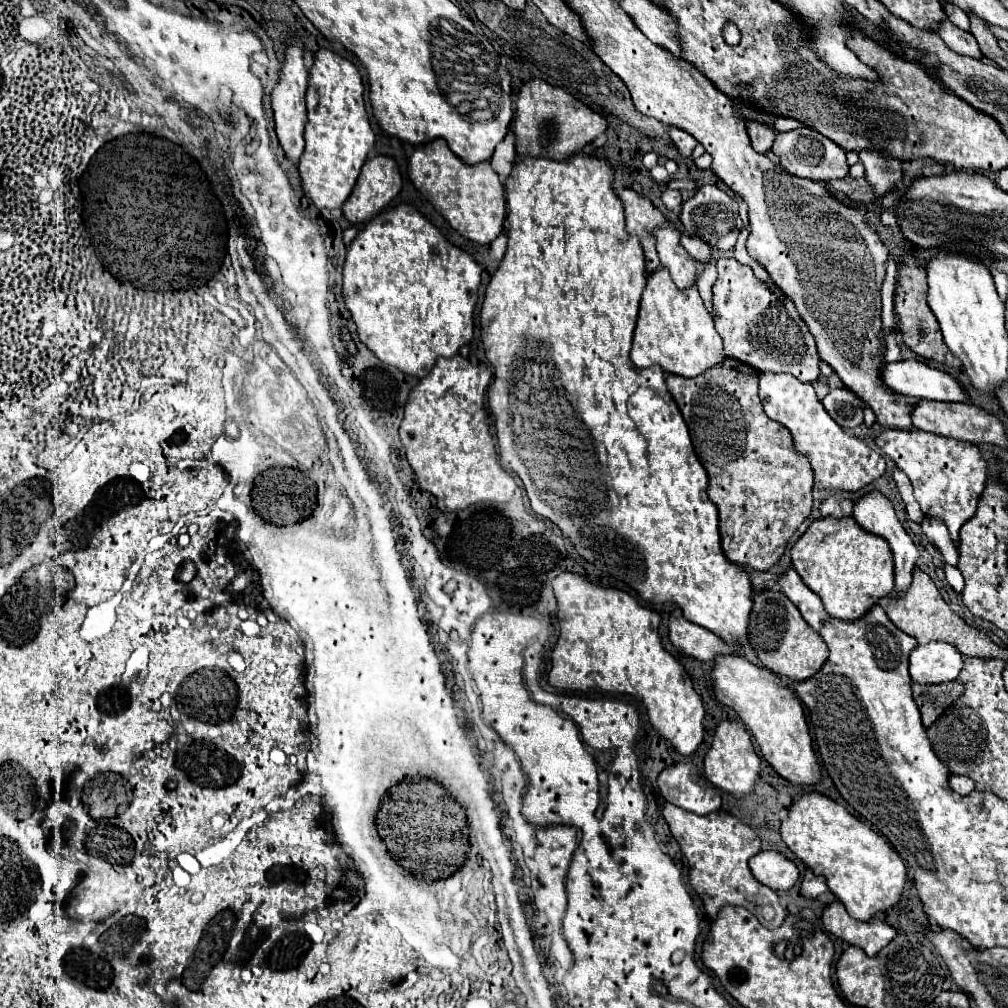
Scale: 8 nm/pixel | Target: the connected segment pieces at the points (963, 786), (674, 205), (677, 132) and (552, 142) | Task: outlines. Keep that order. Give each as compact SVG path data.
M950 775L950 787L960 795L970 795L974 791L974 781L962 775Z
M664 189L664 191L662 191L662 203L664 203L670 211L678 211L680 205L682 205L682 195L680 195L680 191Z
M668 127L668 135L674 141L674 145L678 147L680 155L684 155L684 157L690 157L692 149L698 145L698 141L690 133L686 133L686 131L678 129L678 127Z
M534 79L526 83L516 99L516 115L512 131L516 135L518 157L550 157L550 159L570 159L574 151L592 143L600 133L606 131L606 119L584 103L578 103L570 93L560 87L552 87L546 81Z

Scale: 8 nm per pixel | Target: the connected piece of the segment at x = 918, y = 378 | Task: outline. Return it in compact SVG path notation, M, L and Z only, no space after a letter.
M916 359L884 363L880 369L880 379L888 389L906 397L932 399L932 401L968 399L962 387L956 383L956 379Z

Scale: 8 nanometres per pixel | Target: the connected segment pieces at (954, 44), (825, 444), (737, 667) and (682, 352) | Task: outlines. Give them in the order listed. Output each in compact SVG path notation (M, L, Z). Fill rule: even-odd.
M948 19L942 21L938 25L938 31L936 31L942 41L956 53L960 55L968 55L968 57L974 57L974 59L982 59L982 53L978 49L978 41L976 37L970 33L970 31L962 31L960 27L956 27L954 23L950 23Z
M760 373L760 399L770 419L790 429L794 445L810 457L814 477L820 487L856 491L884 473L884 457L866 447L860 439L848 435L822 407L810 383L802 383L786 373Z
M718 655L712 669L714 695L722 705L732 707L740 721L752 731L764 759L792 783L818 783L820 765L812 749L806 717L800 699L794 691L782 683L782 677L770 669L750 663L742 655Z
M666 267L656 269L648 275L648 283L640 301L638 323L634 329L634 343L630 359L638 367L660 365L664 371L694 377L726 359L722 349L722 339L714 329L712 315L704 307L704 301L696 285L688 289L678 289L670 279Z

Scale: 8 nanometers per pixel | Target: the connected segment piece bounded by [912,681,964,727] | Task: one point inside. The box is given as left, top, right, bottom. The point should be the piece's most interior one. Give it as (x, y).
(932, 699)

